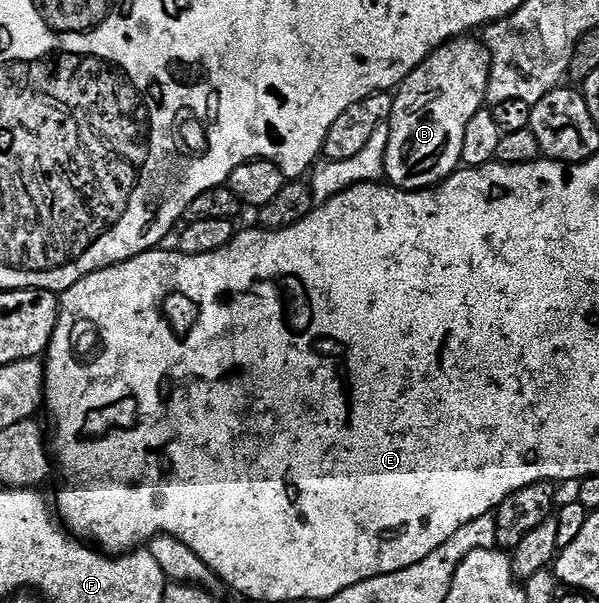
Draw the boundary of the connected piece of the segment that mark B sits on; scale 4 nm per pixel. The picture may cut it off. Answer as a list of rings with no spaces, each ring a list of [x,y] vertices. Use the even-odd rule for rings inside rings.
[[[466,35],[439,47],[396,90],[388,119],[389,142],[385,148],[385,177],[394,189],[431,189],[457,172],[463,155],[467,123],[486,104],[489,86],[489,55],[476,36]]]

